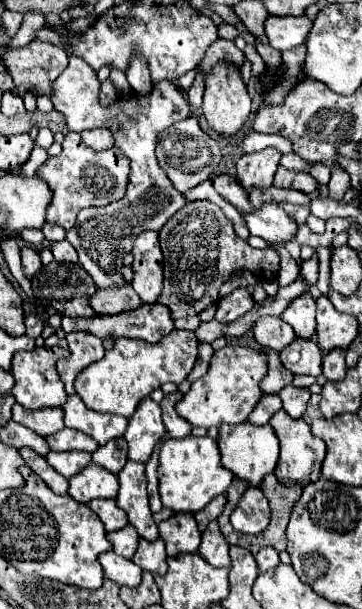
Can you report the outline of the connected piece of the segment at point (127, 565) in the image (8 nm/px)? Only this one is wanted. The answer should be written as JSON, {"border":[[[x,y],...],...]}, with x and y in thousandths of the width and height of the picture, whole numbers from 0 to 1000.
{"border":[[[298,905],[298,908],[282,908],[271,915],[271,921],[287,934],[287,944],[298,951],[309,951],[315,957],[348,961],[348,964],[376,964],[387,957],[392,934],[381,928],[370,928],[359,918],[343,918],[343,915],[320,911],[315,905]]]}

